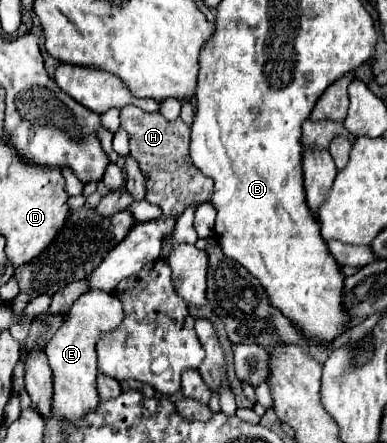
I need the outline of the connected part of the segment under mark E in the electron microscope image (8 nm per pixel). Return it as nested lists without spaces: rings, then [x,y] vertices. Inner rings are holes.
[[[91,289],[83,293],[69,309],[65,323],[53,333],[49,343],[45,345],[45,355],[53,369],[55,391],[53,391],[53,415],[79,421],[83,413],[95,409],[99,403],[95,375],[97,375],[97,353],[95,341],[123,321],[123,305],[113,293],[105,293],[99,289]]]

